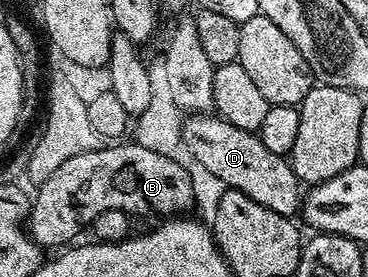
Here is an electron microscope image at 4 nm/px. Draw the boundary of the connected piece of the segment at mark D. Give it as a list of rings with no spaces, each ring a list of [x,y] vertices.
[[[190,114],[182,122],[183,140],[205,169],[216,174],[227,188],[239,188],[252,202],[276,210],[276,214],[294,218],[299,215],[304,188],[292,170],[289,159],[272,154],[255,133],[229,124],[217,114]]]

